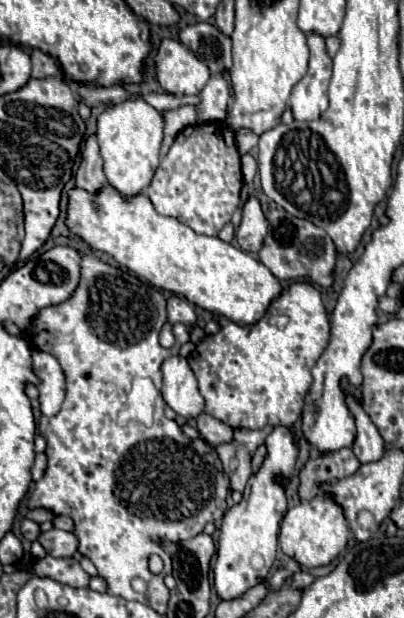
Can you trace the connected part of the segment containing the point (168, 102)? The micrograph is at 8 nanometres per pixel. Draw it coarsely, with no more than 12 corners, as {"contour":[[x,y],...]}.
{"contour":[[146,94],[144,100],[156,110],[172,110],[196,104],[200,96]]}

